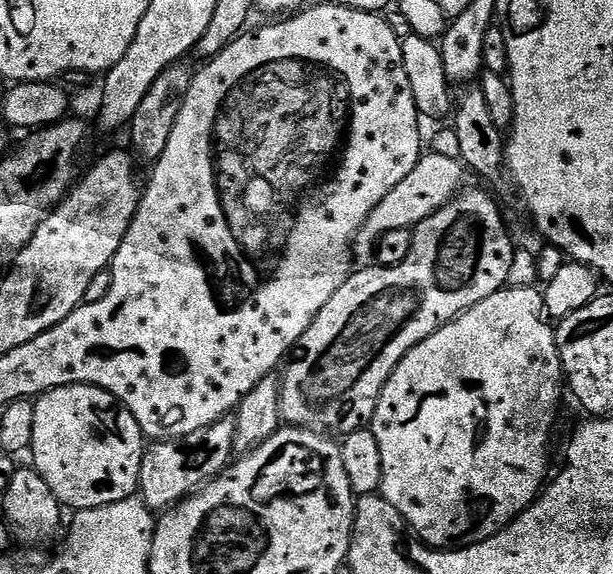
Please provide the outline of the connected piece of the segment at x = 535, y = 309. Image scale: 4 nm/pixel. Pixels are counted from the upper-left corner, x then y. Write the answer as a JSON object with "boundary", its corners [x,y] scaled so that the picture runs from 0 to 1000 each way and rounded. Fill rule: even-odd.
{"boundary":[[[825,500],[808,514],[794,514],[788,528],[775,528],[775,535],[664,611],[664,618],[657,618],[657,625],[622,676],[618,702],[605,728],[605,746],[618,770],[618,793],[625,793],[625,834],[618,859],[631,876],[638,876],[638,883],[644,883],[644,890],[651,890],[661,913],[701,956],[759,956],[806,936],[842,908],[843,899],[863,885],[884,857],[892,838],[889,815],[896,810],[896,760],[902,754],[902,732],[909,726],[915,678],[918,685],[915,620],[909,610],[904,568],[896,568],[894,563],[897,564],[889,544],[889,519],[881,502]]]}

